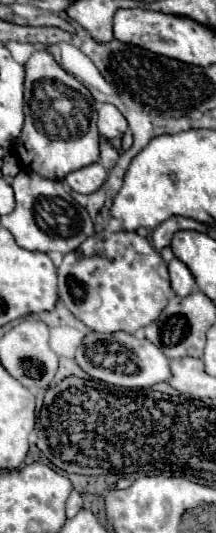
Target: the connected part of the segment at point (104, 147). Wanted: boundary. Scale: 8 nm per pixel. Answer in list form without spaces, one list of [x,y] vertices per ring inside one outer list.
[[[101,142],[101,160],[99,160],[99,164],[105,170],[109,170],[109,168],[113,168],[113,164],[117,164],[117,158],[119,158],[119,152],[113,146],[109,146],[107,142]]]

